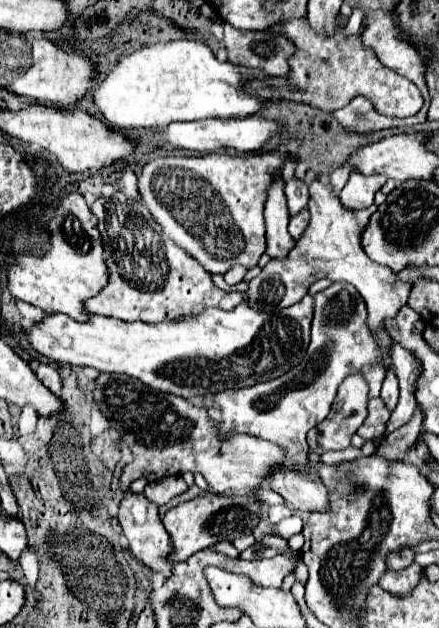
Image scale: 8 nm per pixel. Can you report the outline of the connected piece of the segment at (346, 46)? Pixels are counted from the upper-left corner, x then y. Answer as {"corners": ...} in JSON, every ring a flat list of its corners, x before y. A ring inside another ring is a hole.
{"corners":[[306,18,288,20,288,22,282,22,282,26,284,26,282,34,288,36,288,40,292,40,296,44,296,56,290,60,288,78,292,84,296,84,304,92,268,90,268,88,260,86,258,94,262,98,286,98,286,100,316,106,324,112,334,112,334,110,346,106,356,96,368,96,380,114,396,116,396,118,414,116,422,108,422,94,416,88,416,84,398,76,390,68,384,68,376,60,376,56,372,56,374,52,362,46,360,36,346,38,342,24,340,24,340,30,332,38,316,34,310,28]]}

